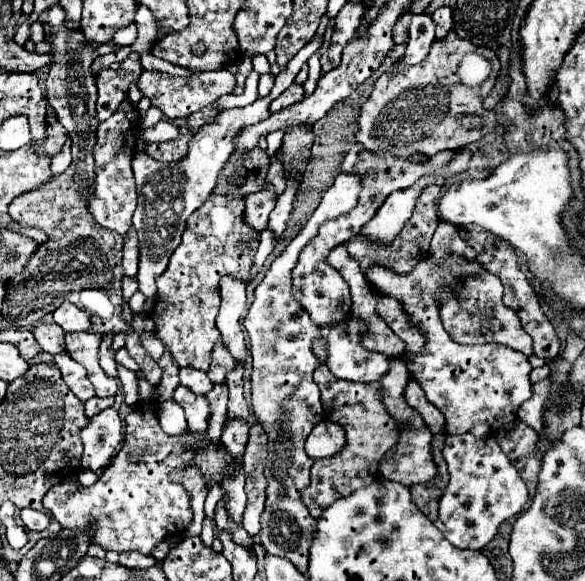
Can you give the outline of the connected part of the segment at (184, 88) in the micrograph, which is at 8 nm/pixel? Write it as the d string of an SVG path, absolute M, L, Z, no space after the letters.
M222 68L220 72L196 72L190 74L188 78L170 76L162 72L142 72L138 80L138 88L142 90L142 94L148 96L152 100L152 106L158 106L168 118L186 118L192 112L198 112L204 106L212 104L220 96L232 94L234 86L236 86L236 76L226 68Z

